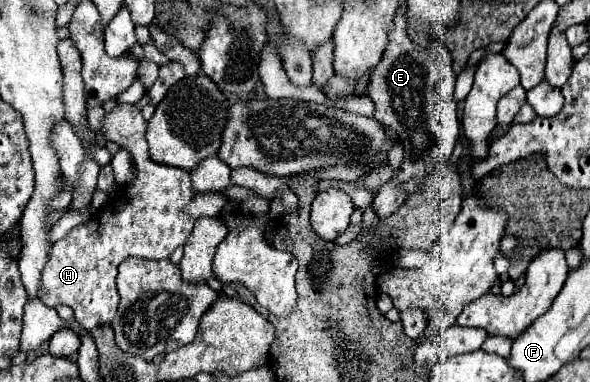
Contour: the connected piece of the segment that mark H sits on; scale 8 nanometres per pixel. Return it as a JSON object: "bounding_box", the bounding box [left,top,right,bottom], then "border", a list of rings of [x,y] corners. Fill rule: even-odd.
{"bounding_box":[38,104,194,330],"border":[[[118,104],[104,116],[98,132],[108,142],[114,142],[132,154],[138,168],[138,178],[132,186],[124,186],[122,194],[116,199],[111,198],[86,224],[74,228],[52,246],[38,290],[38,298],[46,306],[70,306],[74,310],[76,322],[86,330],[110,324],[114,318],[118,306],[116,274],[120,262],[130,256],[162,260],[184,244],[186,236],[190,234],[192,220],[186,218],[182,210],[194,198],[188,172],[152,162],[144,138],[146,120],[142,118],[140,108],[134,104]]]}

